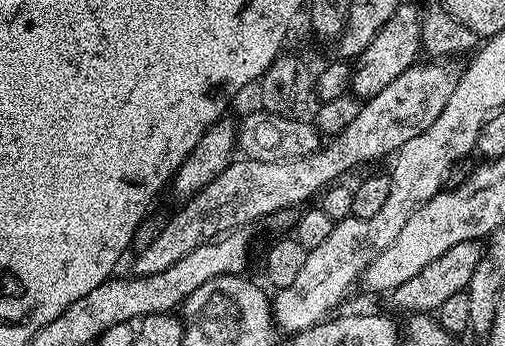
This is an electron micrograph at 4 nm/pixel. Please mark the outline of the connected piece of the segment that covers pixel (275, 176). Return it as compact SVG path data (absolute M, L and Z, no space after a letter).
M445 64L421 65L409 66L407 72L395 76L383 92L362 105L359 116L355 116L343 132L332 135L330 146L328 143L311 156L286 162L260 162L250 158L233 161L215 176L215 180L211 180L211 184L207 184L207 188L188 199L182 205L185 207L140 252L135 260L134 273L141 277L163 272L195 248L233 230L248 227L248 222L257 222L268 214L277 214L292 206L300 207L305 204L300 202L308 198L316 199L326 187L340 179L337 178L340 174L355 169L360 162L369 162L384 154L396 155L397 149L407 144L407 140L435 124L439 112L443 112L447 100L451 100L451 92L455 92L458 75L441 66Z

